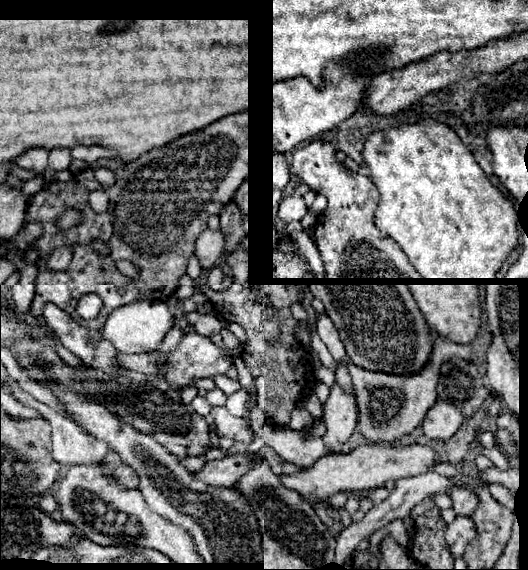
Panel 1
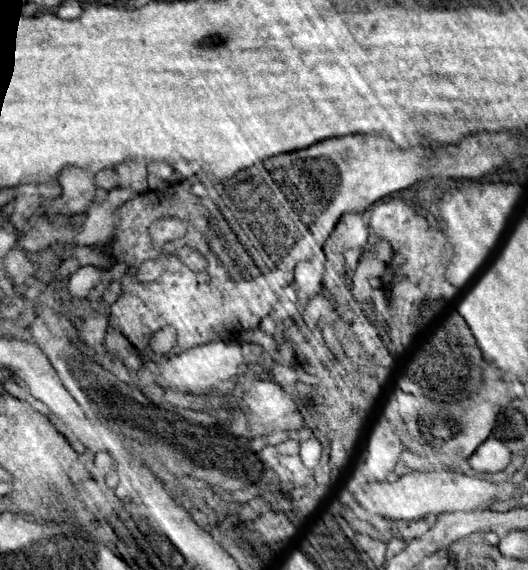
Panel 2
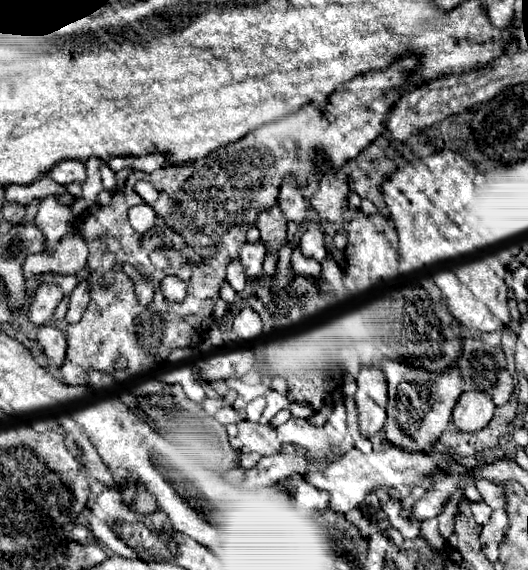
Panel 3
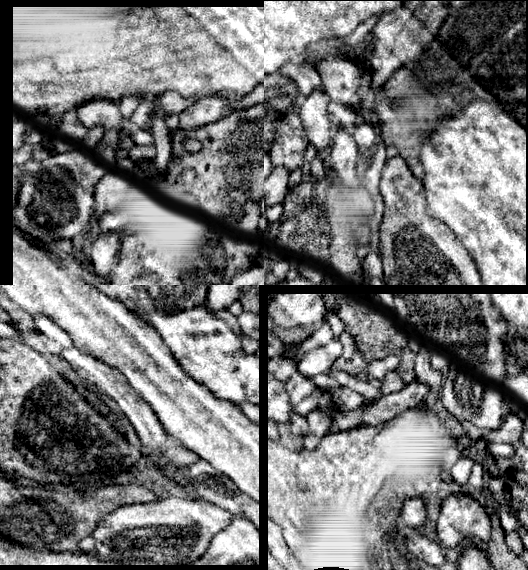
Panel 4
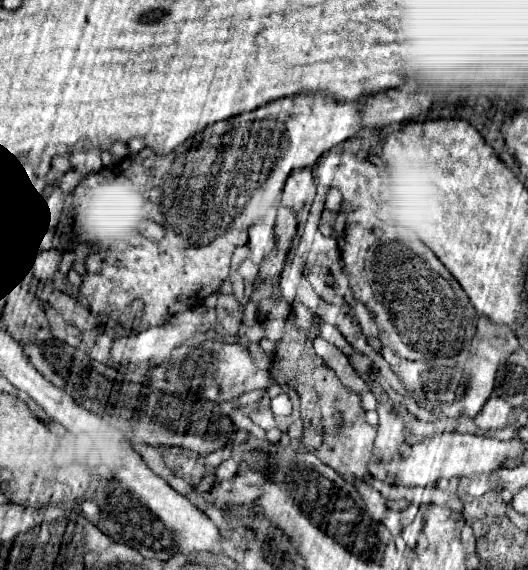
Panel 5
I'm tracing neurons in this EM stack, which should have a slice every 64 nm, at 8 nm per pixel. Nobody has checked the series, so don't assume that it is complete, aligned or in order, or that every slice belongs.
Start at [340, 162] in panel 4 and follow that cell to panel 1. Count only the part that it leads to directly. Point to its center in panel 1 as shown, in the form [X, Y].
[293, 209]

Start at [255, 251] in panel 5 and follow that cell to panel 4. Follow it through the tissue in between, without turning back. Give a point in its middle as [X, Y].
[275, 186]

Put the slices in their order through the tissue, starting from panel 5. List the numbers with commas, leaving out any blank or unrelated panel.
5, 2, 1, 3, 4

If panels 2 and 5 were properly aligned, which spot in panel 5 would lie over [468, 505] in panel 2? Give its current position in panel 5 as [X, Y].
[479, 466]

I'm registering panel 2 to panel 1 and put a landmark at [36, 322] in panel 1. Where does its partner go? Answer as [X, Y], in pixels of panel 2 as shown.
[107, 355]

